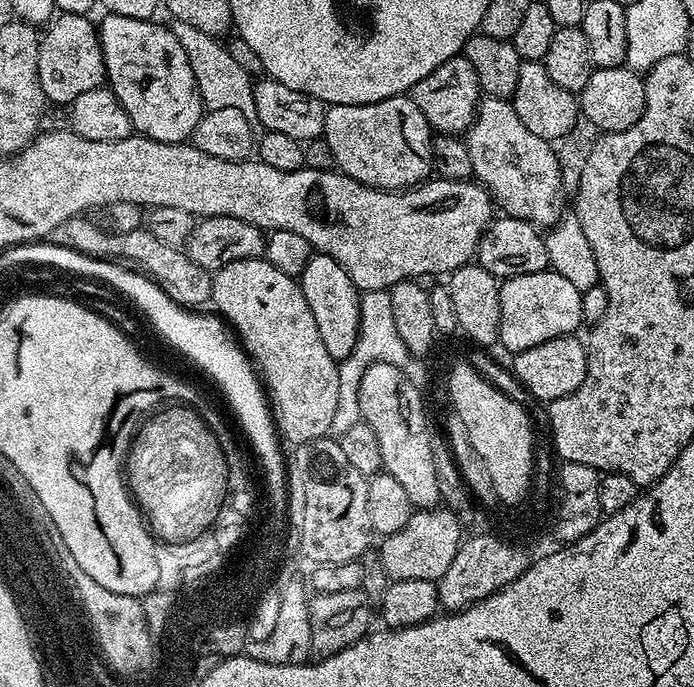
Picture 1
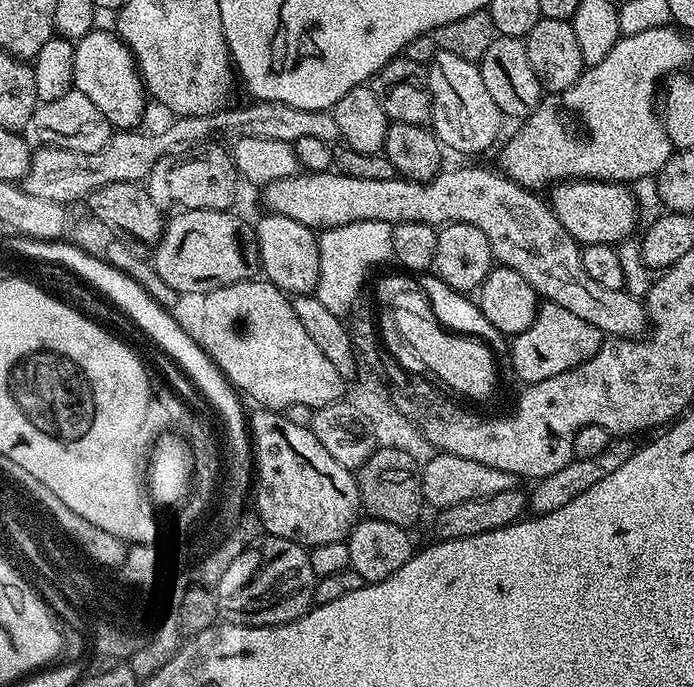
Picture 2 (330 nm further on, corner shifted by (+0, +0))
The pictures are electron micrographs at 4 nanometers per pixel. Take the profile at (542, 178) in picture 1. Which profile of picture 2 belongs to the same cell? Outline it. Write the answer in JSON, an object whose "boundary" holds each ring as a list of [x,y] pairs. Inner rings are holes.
{"boundary":[[[437,50],[431,64],[427,65],[426,83],[432,95],[430,128],[445,149],[453,148],[456,152],[484,152],[499,138],[502,113],[498,110],[498,106],[494,106],[494,98],[490,98],[482,82],[482,74],[477,61],[458,58],[458,54]]]}

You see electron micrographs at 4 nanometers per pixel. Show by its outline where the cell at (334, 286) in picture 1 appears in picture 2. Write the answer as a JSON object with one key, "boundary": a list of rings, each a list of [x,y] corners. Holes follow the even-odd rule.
{"boundary":[[[264,214],[260,221],[255,221],[256,254],[259,271],[275,288],[281,288],[289,297],[307,296],[315,293],[319,280],[319,242],[317,233],[302,222],[294,222],[294,218],[286,218],[282,214]]]}

